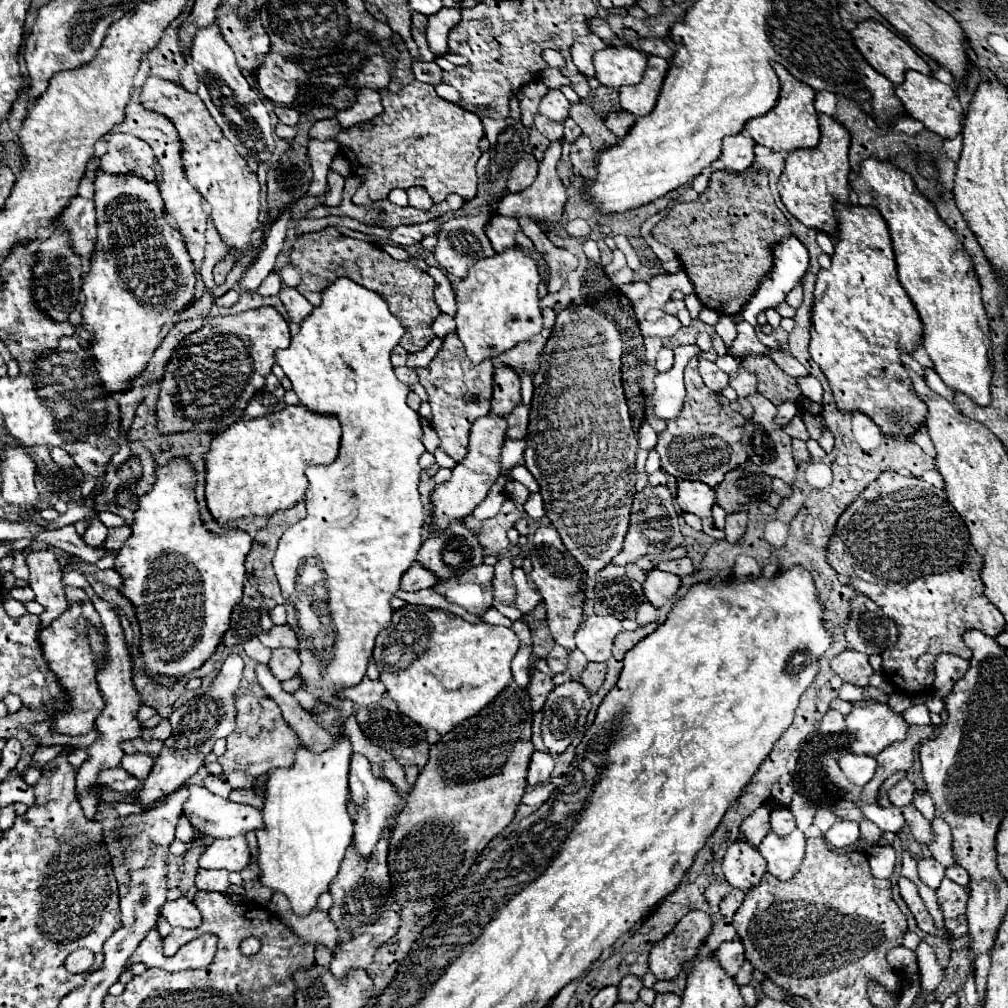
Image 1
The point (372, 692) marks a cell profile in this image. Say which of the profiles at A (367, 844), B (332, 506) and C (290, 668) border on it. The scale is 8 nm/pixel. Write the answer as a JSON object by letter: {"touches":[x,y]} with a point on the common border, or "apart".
{"A":"apart","B":{"touches":[344,686]},"C":"apart"}

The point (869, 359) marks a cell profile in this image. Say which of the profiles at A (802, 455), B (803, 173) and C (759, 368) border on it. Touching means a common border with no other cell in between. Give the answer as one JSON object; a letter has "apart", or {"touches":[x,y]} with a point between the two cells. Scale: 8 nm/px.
{"A":"apart","B":{"touches":[837,216]},"C":"apart"}

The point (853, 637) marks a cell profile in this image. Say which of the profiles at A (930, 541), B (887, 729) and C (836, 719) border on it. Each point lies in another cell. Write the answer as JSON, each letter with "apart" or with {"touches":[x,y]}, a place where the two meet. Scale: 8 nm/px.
{"A":{"touches":[888,616]},"B":"apart","C":"apart"}

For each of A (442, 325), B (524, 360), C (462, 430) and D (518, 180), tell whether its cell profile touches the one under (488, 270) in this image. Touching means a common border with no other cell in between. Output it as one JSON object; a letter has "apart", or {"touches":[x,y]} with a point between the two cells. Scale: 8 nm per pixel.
{"A":{"touches":[454,323]},"B":{"touches":[525,340]},"C":{"touches":[466,352]},"D":"apart"}

